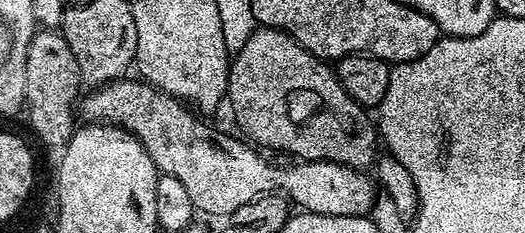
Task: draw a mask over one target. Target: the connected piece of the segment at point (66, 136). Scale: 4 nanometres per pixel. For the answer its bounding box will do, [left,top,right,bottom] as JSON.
[24,29,82,148]

